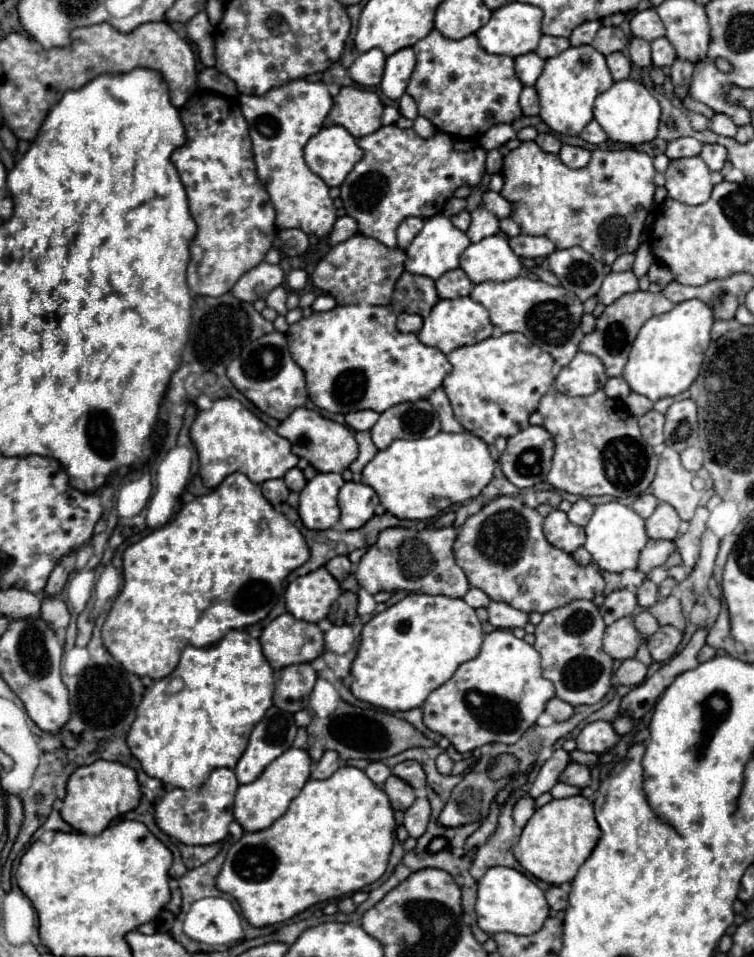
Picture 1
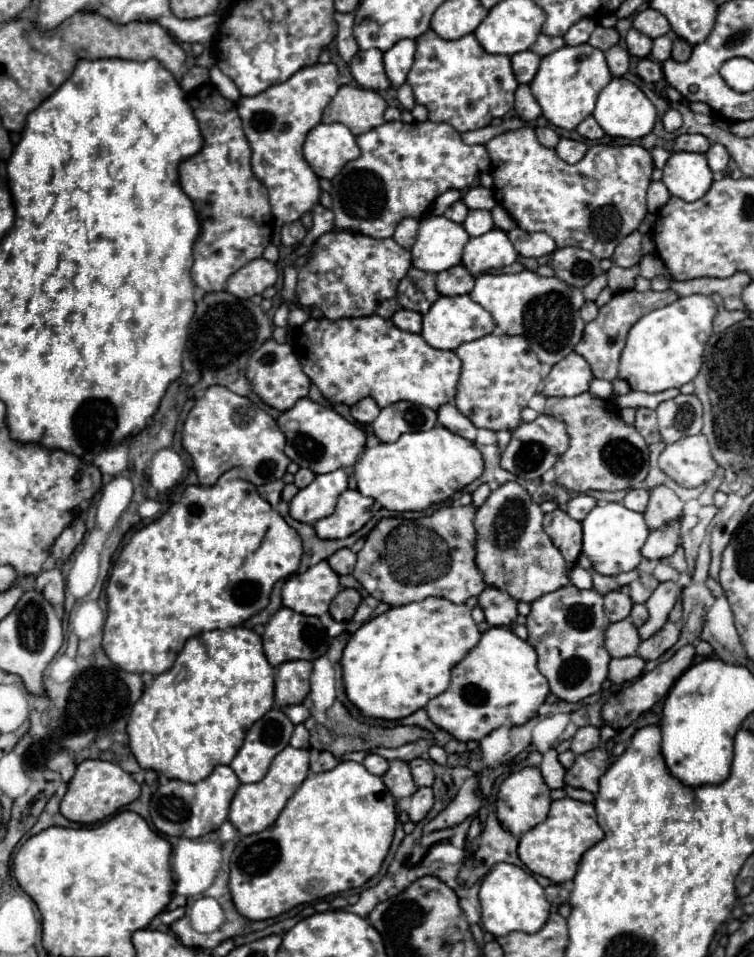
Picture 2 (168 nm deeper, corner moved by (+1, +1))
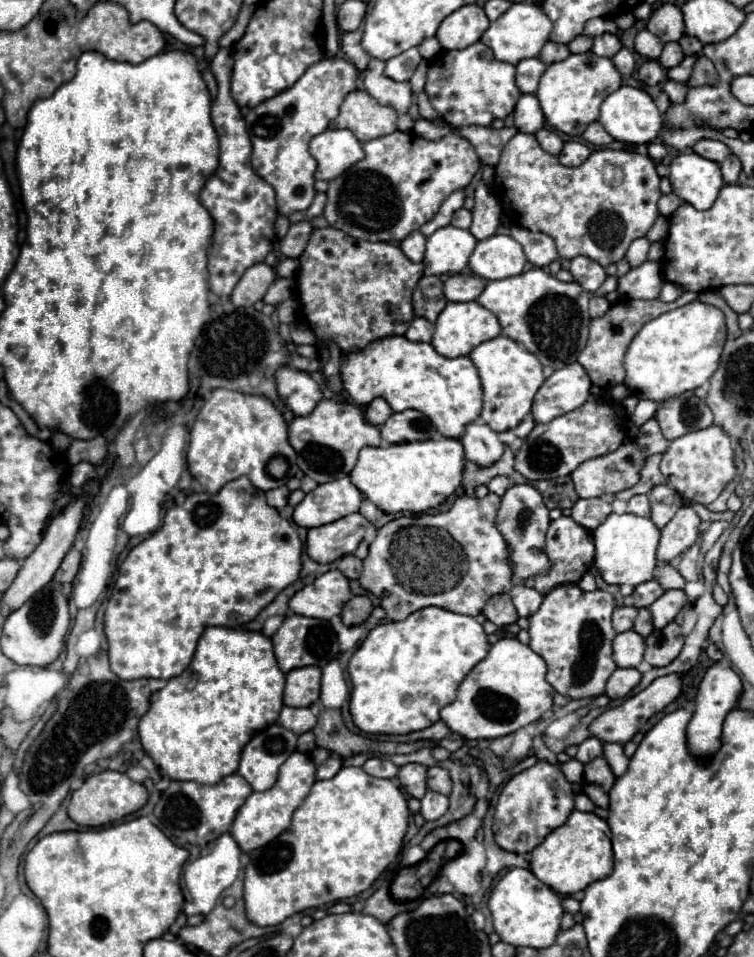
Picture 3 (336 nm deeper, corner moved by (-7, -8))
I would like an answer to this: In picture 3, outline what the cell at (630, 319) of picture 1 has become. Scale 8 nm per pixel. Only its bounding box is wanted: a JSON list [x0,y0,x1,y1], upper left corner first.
[578,292,698,388]

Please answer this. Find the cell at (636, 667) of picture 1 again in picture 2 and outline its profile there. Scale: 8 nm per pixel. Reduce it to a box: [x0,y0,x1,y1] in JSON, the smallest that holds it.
[608,655,644,685]

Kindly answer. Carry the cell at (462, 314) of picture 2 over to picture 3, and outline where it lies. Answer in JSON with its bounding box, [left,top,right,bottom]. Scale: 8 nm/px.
[432,302,502,358]

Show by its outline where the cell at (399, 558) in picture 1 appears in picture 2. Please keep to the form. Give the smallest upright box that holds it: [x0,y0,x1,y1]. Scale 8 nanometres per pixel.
[352,505,486,607]

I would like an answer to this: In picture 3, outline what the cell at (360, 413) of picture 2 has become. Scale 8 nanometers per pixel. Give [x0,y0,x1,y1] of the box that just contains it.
[366,398,392,426]

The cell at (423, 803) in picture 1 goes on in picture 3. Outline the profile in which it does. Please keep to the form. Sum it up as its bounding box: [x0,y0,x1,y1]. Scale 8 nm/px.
[420,790,448,820]

